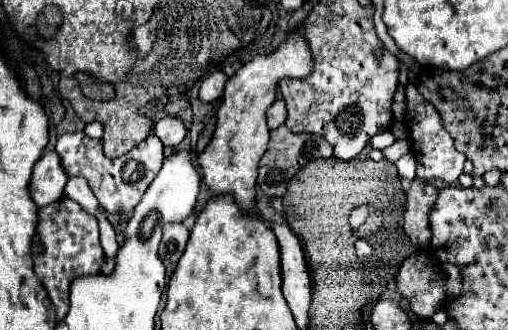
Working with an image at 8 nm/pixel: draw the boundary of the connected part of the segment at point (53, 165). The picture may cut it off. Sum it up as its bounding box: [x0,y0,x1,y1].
[28,151,68,207]

